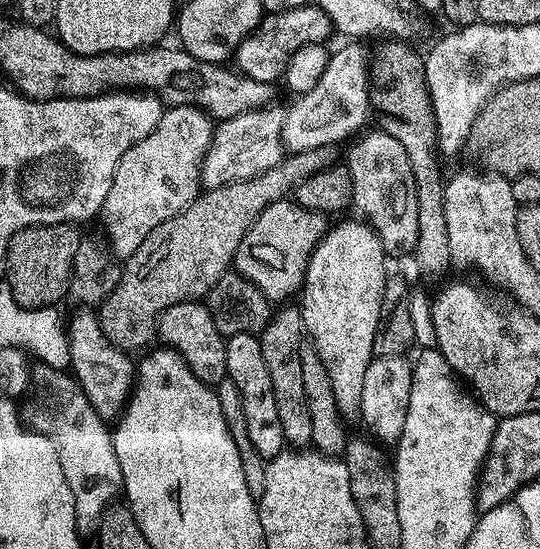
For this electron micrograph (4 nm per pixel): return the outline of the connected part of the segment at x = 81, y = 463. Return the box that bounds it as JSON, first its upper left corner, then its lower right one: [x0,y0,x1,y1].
[20,366,123,529]

